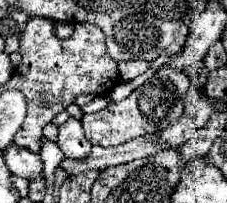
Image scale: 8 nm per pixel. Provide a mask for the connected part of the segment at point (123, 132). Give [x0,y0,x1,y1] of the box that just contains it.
[82,68,190,146]

